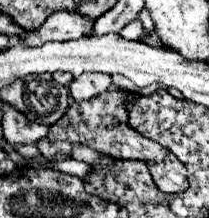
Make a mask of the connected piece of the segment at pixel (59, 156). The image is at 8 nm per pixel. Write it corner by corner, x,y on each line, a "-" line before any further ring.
112,89
112,91
106,91
104,95
92,97
92,99
80,101
80,103
72,103
68,107
66,115
62,115
62,119
50,127
50,133
36,143
42,157
46,161
72,159
72,149
76,145
88,145
98,153
104,153
104,155
110,155
110,157
116,157
122,161
124,159
146,161
150,165
148,169
152,173
154,182
162,192
180,193
186,191
188,181
186,181
185,165
168,149
155,141
142,137
136,129
132,129
128,125
126,105
130,105
134,99
138,99
138,93

